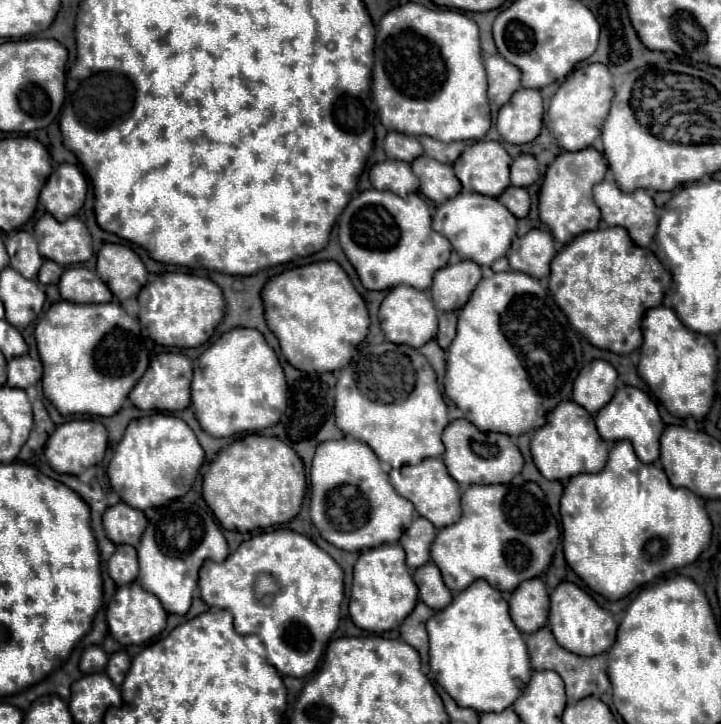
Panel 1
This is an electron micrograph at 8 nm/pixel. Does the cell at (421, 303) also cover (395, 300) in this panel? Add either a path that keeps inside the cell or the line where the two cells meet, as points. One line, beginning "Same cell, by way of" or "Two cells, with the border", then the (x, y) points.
Same cell, by way of (408, 293)

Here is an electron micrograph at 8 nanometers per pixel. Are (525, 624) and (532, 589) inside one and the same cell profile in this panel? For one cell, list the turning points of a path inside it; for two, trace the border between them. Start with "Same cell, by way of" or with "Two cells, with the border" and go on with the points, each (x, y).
Same cell, by way of (533, 620), (539, 599)

